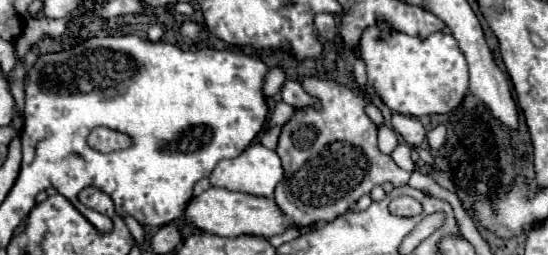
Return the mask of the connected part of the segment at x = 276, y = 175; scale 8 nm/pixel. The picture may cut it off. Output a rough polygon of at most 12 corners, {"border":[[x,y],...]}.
{"border":[[251,144],[211,172],[215,188],[269,196],[281,178],[277,152]]}

